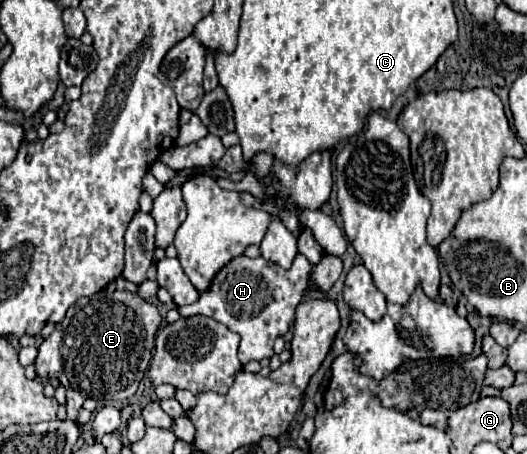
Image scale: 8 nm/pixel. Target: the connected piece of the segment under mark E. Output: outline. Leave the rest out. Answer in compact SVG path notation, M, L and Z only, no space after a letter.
M100 291L92 297L82 297L68 309L66 317L60 323L56 323L54 333L38 347L36 373L40 379L58 379L64 387L72 387L80 391L84 397L92 397L96 401L110 403L118 399L128 399L132 395L130 387L134 383L138 385L148 371L158 327L158 309L130 291Z

